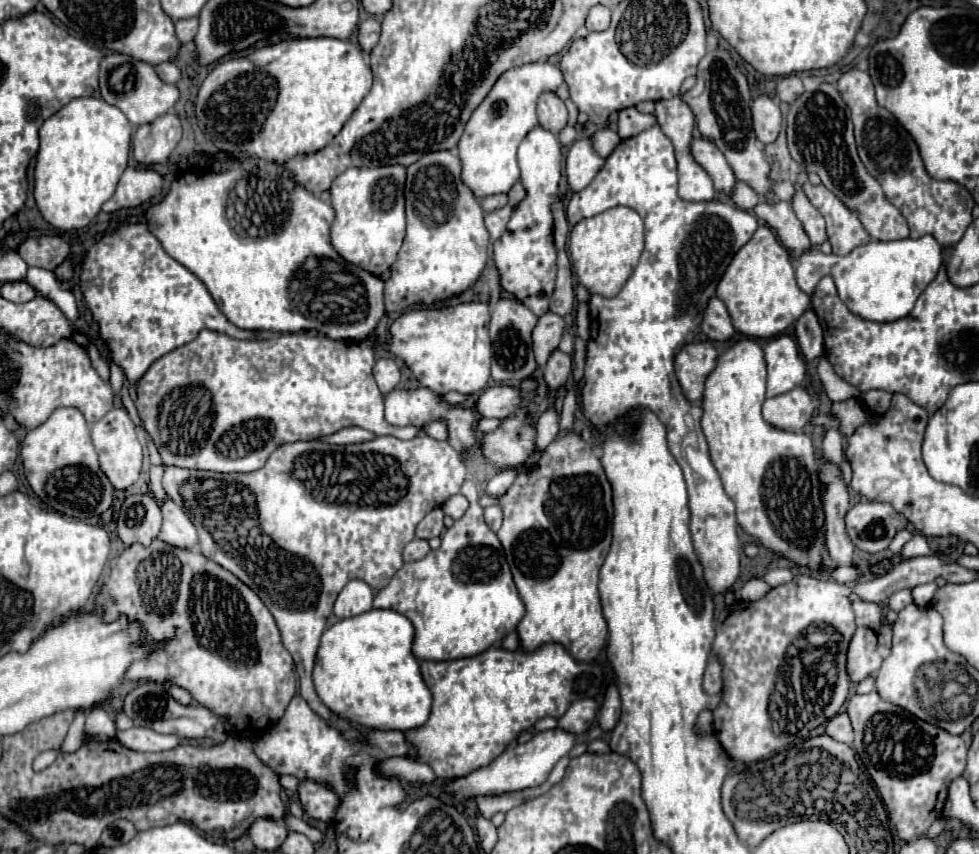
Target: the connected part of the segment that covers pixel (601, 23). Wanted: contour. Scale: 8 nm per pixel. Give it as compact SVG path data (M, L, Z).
M594 6L594 8L590 8L590 12L588 12L588 18L586 18L586 28L590 30L590 32L594 32L594 30L606 30L610 26L610 8L606 8L606 6Z

